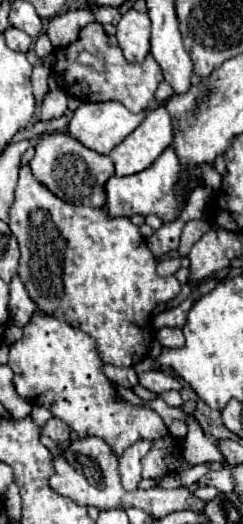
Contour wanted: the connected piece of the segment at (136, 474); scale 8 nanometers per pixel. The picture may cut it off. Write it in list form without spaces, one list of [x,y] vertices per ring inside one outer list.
[[[140,441],[140,443],[132,445],[130,449],[126,449],[126,453],[120,457],[120,477],[122,477],[124,489],[132,491],[140,483],[142,457],[144,457],[144,453],[148,453],[150,447],[152,447],[152,441]]]

